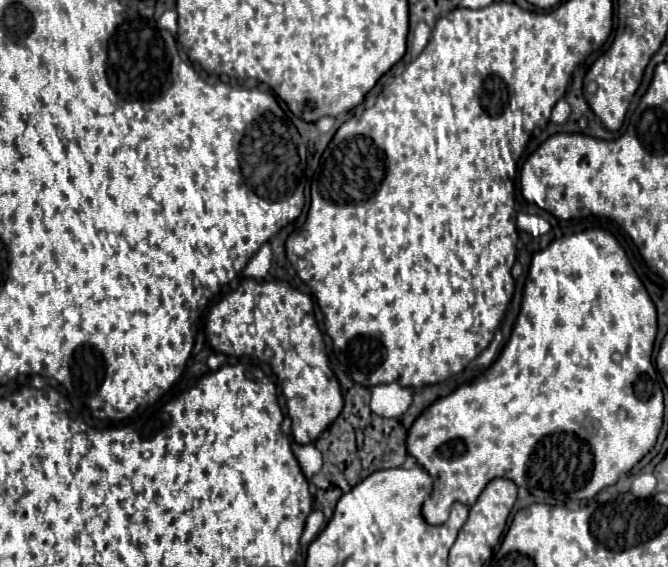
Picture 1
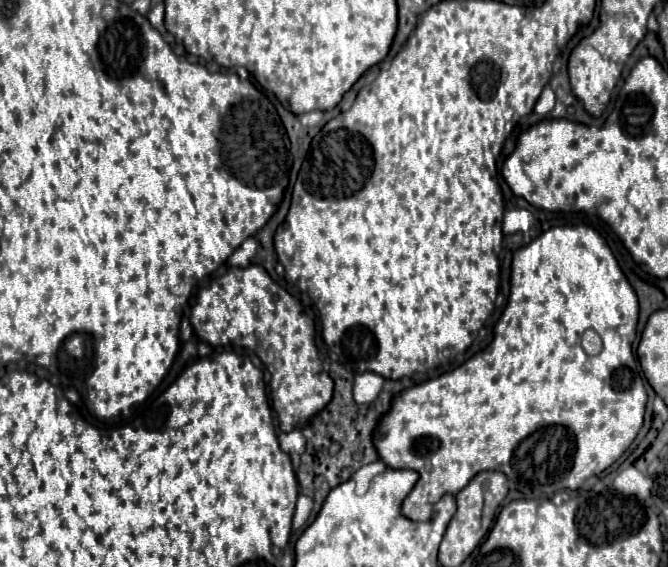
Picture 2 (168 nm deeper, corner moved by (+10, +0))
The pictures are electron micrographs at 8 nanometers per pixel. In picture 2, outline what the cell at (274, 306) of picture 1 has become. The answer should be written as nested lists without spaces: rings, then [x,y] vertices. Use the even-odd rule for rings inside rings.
[[[230,267],[224,275],[216,277],[210,287],[198,291],[190,323],[194,333],[212,347],[240,345],[260,357],[272,375],[270,389],[274,411],[284,433],[306,425],[332,401],[334,383],[318,359],[312,317],[296,297],[266,273],[264,267]]]

